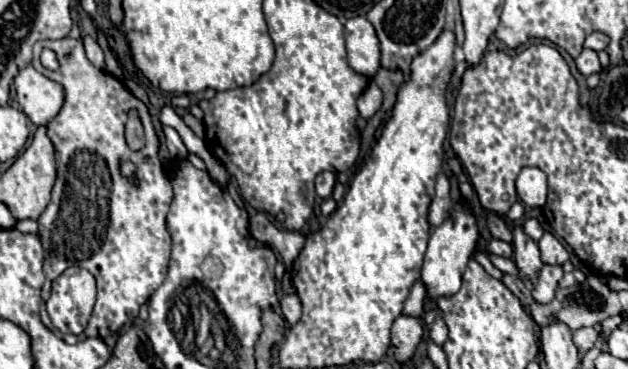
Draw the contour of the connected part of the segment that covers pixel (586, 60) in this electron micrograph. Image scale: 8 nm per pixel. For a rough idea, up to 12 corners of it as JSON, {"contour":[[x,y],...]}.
{"contour":[[584,48],[576,66],[584,76],[602,70],[598,54]]}

